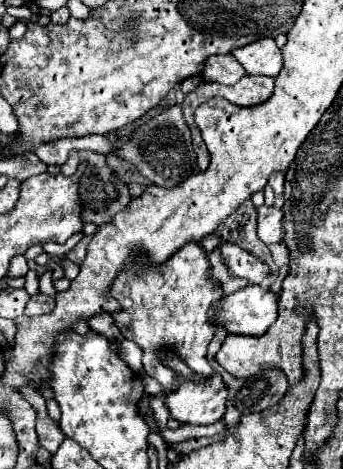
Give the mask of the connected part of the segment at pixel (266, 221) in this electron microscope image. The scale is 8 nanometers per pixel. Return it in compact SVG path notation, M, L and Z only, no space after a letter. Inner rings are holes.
M259 207L257 209L257 235L263 243L279 243L283 239L281 235L281 219L283 219L283 213L277 209L277 207Z

